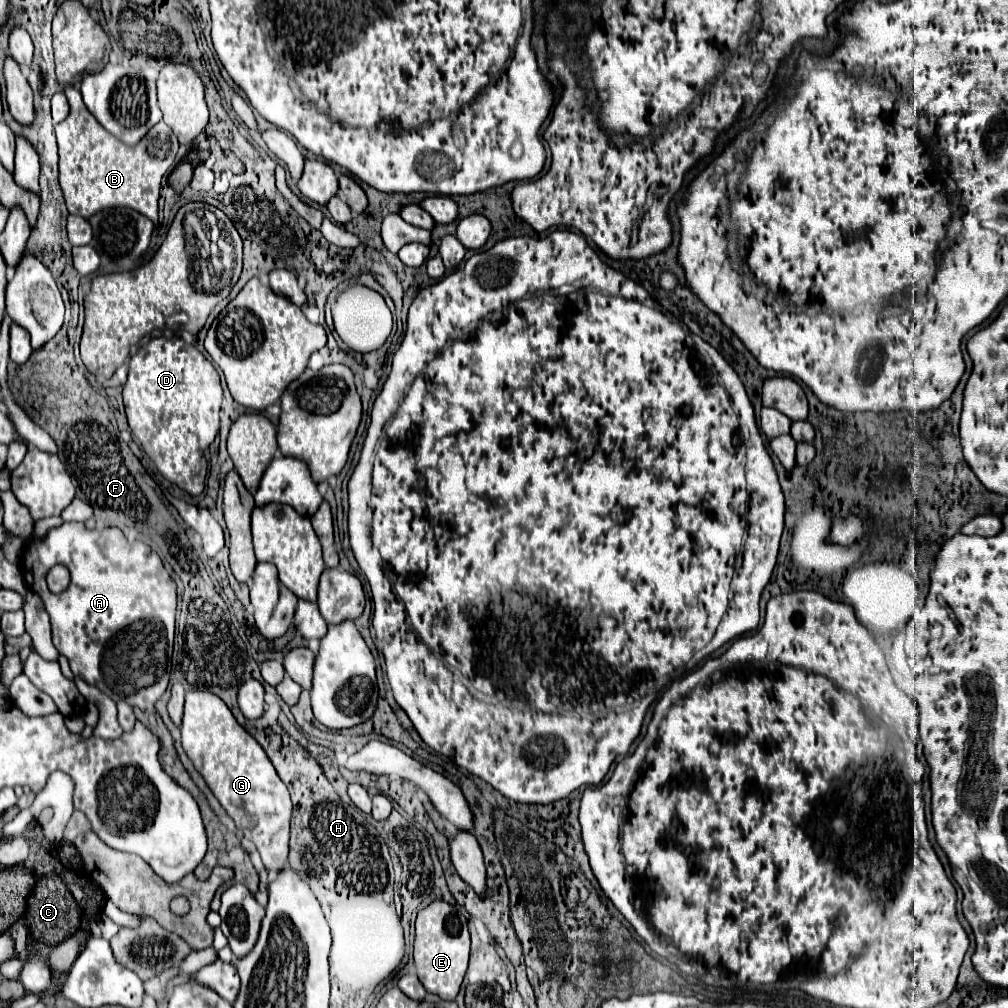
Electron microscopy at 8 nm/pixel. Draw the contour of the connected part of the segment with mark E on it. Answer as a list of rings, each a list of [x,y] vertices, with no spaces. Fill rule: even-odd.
[[[443,900],[431,902],[417,914],[415,922],[415,966],[417,976],[427,992],[443,1000],[455,1000],[469,964],[469,930],[467,918]]]

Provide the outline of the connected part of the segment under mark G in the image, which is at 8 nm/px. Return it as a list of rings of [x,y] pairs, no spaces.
[[[191,690],[185,694],[181,736],[189,760],[203,776],[205,784],[215,794],[225,812],[233,818],[235,826],[243,830],[245,838],[257,846],[265,868],[275,872],[283,868],[287,864],[289,820],[293,804],[287,786],[277,776],[263,748],[259,748],[259,742],[243,732],[219,696],[203,690]]]

